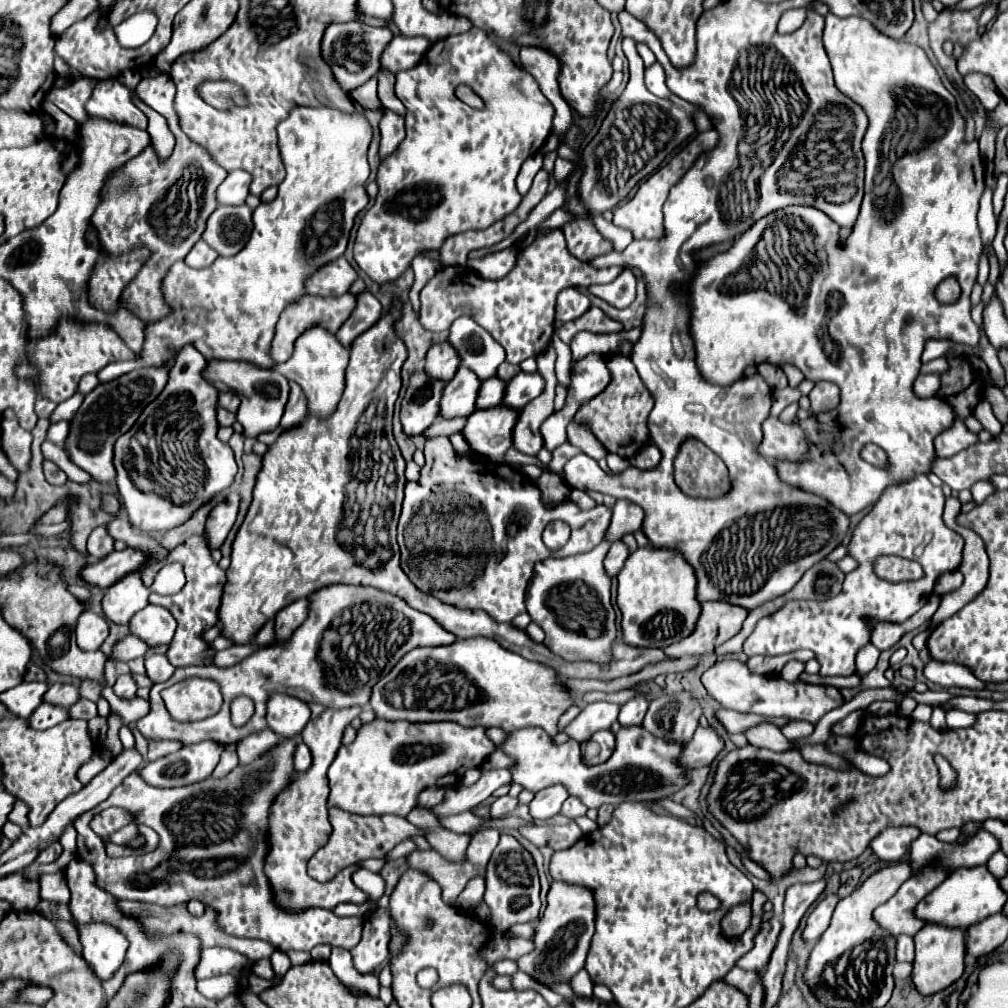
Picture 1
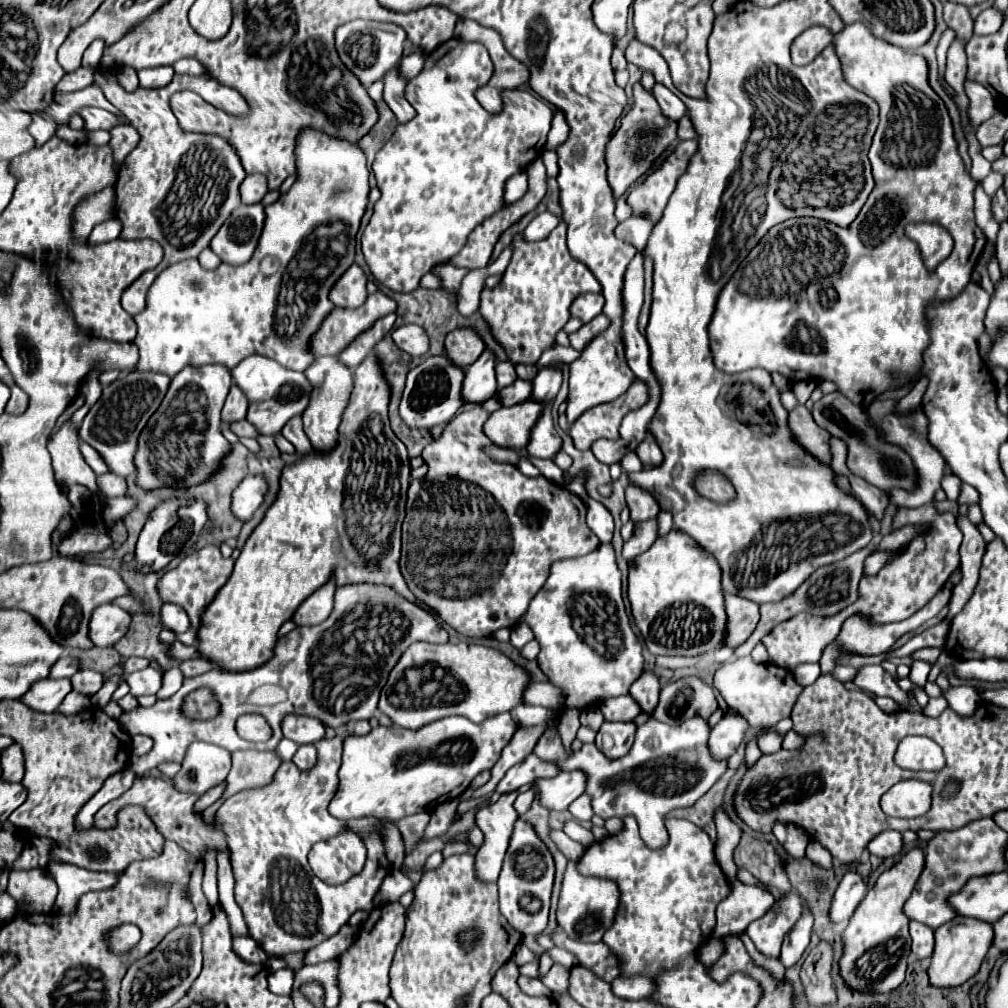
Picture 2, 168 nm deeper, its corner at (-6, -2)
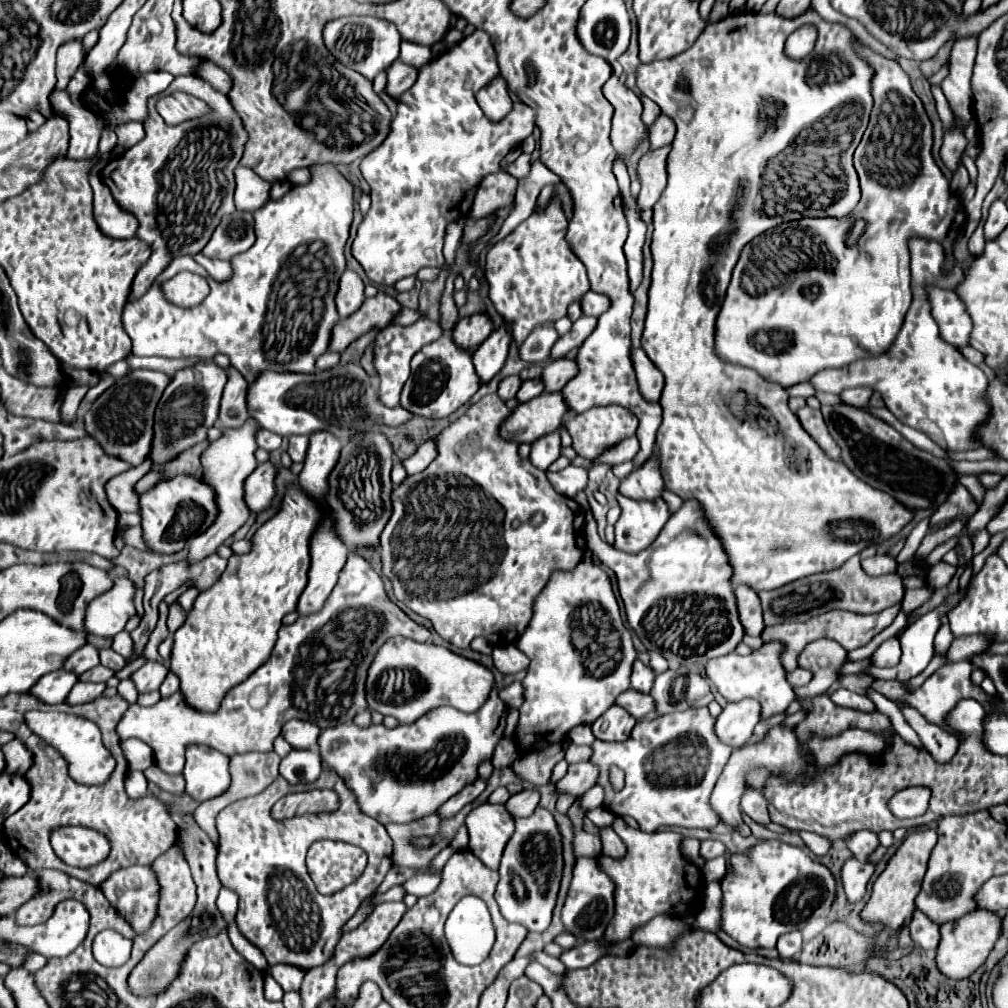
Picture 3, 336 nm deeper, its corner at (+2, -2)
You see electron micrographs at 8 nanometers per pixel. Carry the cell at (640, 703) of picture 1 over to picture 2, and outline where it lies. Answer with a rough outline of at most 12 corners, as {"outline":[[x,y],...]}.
{"outline":[[644,669],[630,695],[652,713],[660,695],[660,677]]}

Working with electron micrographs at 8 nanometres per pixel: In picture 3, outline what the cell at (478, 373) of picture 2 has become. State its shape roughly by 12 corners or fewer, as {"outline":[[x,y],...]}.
{"outline":[[504,325],[474,351],[480,383],[504,365],[510,327]]}

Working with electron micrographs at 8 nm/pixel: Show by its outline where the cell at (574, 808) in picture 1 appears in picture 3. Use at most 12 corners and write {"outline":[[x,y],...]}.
{"outline":[[594,785],[580,797],[580,807],[588,811],[600,807],[604,789]]}

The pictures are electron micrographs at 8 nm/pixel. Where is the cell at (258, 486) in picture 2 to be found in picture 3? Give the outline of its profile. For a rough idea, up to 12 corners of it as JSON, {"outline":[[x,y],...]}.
{"outline":[[260,463],[244,481],[244,501],[252,513],[274,497],[276,467]]}

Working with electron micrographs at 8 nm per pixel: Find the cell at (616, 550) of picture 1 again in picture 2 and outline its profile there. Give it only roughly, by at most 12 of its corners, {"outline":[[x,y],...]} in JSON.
{"outline":[[656,519],[634,523],[624,559],[644,553],[658,539]]}

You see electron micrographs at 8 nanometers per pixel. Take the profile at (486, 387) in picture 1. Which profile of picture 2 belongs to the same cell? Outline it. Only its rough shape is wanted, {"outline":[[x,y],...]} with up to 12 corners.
{"outline":[[522,379],[502,389],[502,405],[522,403],[532,395],[532,381]]}

